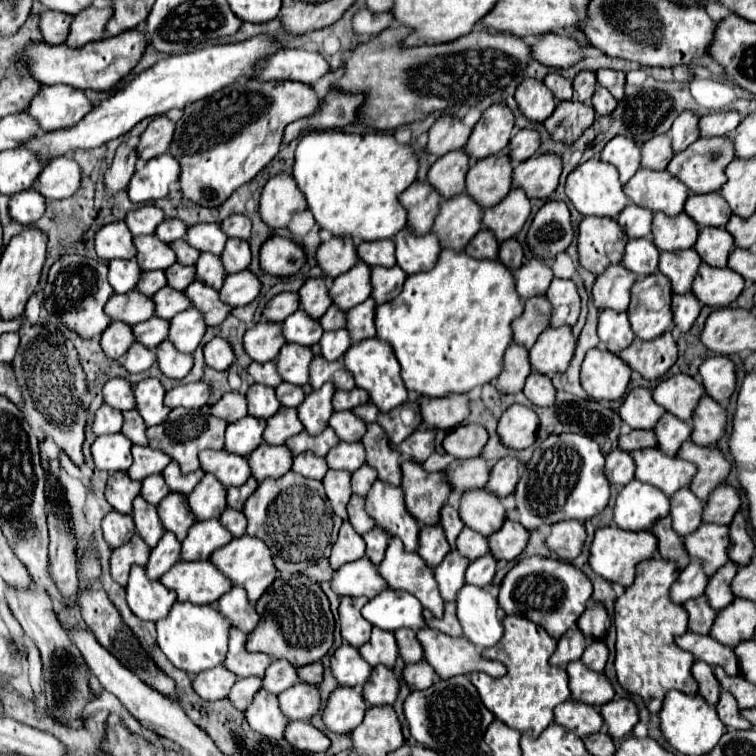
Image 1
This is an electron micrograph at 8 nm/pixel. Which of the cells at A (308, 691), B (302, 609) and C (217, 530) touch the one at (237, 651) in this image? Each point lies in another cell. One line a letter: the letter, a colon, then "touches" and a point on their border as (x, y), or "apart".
A: apart
B: touches (255, 652)
C: apart

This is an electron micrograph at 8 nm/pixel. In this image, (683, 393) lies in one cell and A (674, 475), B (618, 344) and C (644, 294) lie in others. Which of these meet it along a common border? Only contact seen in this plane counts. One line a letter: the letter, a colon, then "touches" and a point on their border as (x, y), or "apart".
A: apart
B: apart
C: apart

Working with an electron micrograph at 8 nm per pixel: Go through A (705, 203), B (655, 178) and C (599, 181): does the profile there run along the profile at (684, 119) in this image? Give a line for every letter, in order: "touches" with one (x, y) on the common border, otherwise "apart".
A: apart
B: apart
C: apart

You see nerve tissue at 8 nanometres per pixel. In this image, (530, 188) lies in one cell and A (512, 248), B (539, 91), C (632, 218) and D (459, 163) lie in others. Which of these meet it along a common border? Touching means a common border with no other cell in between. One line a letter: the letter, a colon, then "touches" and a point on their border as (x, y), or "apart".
A: apart
B: apart
C: apart
D: apart

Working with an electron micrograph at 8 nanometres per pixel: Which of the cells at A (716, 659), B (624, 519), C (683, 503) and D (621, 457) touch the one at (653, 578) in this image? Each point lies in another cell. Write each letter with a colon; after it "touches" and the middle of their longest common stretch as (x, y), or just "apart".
A: touches (681, 648)
B: apart
C: apart
D: apart

